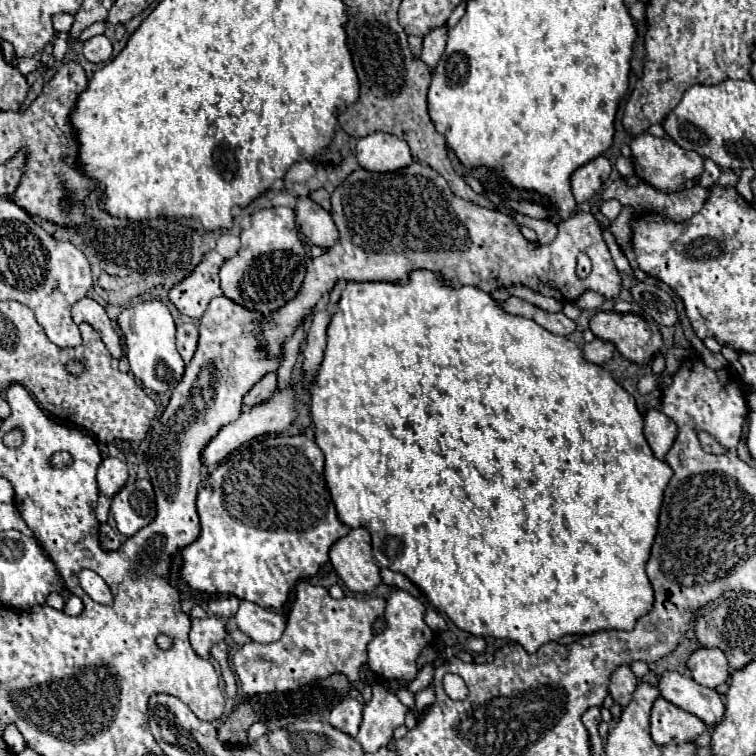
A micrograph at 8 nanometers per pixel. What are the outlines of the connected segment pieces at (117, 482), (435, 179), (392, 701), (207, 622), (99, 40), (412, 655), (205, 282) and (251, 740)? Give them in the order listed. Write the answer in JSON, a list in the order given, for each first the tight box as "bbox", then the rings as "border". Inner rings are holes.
[{"bbox":[98,458,128,496],"border":[[[104,458],[98,468],[100,494],[114,496],[128,480],[128,466],[118,458]]]},{"bbox":[260,162,622,356],"border":[[[412,162],[402,170],[384,174],[364,168],[354,170],[332,192],[330,214],[340,238],[332,248],[326,248],[320,258],[308,260],[300,294],[280,310],[266,314],[264,322],[260,322],[260,338],[264,338],[268,354],[282,356],[284,344],[292,338],[300,322],[310,318],[322,294],[330,292],[338,280],[386,280],[402,284],[408,272],[428,268],[440,272],[446,284],[454,288],[472,284],[486,292],[494,292],[498,288],[522,284],[562,304],[576,302],[586,290],[598,292],[606,300],[614,300],[622,292],[622,276],[590,212],[578,212],[560,222],[554,242],[536,244],[522,236],[512,216],[456,198],[448,182],[436,174],[436,170],[424,166],[424,162]],[[578,252],[586,252],[592,260],[592,272],[586,280],[576,276]]]},{"bbox":[356,684,408,752],"border":[[[380,684],[372,686],[372,700],[364,704],[364,720],[356,740],[364,752],[376,752],[392,740],[398,724],[404,724],[408,708],[396,694],[384,690]]]},{"bbox":[190,616,226,658],"border":[[[208,616],[204,620],[198,620],[198,618],[192,618],[192,630],[190,630],[190,644],[194,646],[194,650],[204,656],[204,658],[210,658],[210,648],[224,640],[226,636],[226,628],[224,628],[224,622],[218,618],[218,616]]]},{"bbox":[84,34,112,64],"border":[[[104,34],[94,36],[84,44],[84,56],[94,64],[108,62],[110,56],[112,56],[112,42]]]},{"bbox":[367,588,434,682],"border":[[[392,588],[388,600],[386,600],[386,630],[382,634],[377,634],[372,642],[367,646],[368,658],[367,664],[386,680],[404,680],[410,682],[416,676],[416,658],[422,652],[424,646],[434,642],[434,632],[430,626],[424,622],[426,608],[424,604],[410,596],[408,592],[400,588]]]},{"bbox":[168,250,224,318],"border":[[[210,250],[202,262],[192,270],[192,274],[184,276],[172,290],[168,292],[170,302],[186,316],[200,318],[208,308],[208,302],[216,296],[222,296],[218,270],[224,264],[224,256],[216,250]]]},{"bbox":[248,722,268,745],"border":[[[260,722],[253,724],[248,730],[248,745],[253,745],[257,739],[268,731],[268,723]]]}]

